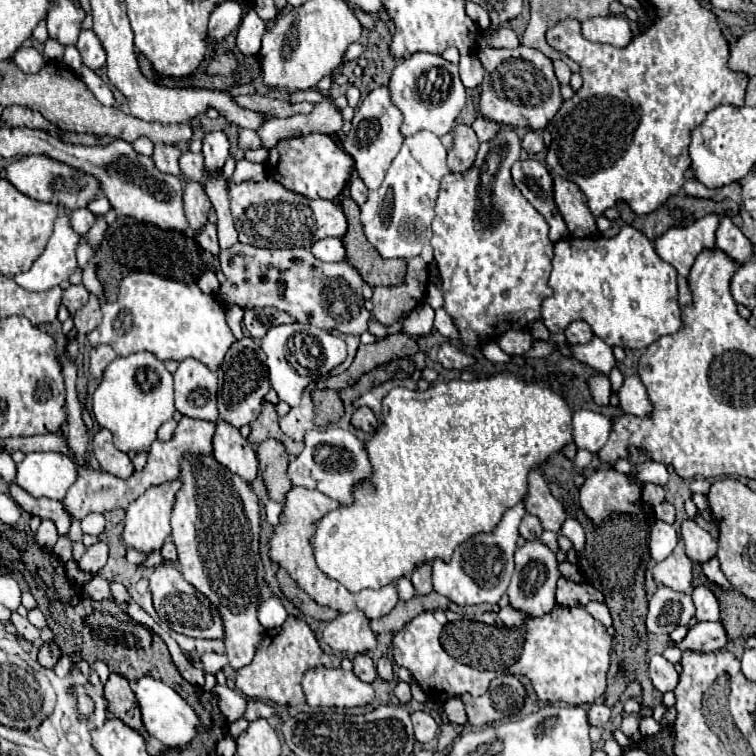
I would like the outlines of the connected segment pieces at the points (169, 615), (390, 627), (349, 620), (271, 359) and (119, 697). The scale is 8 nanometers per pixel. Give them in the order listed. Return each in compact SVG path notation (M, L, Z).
M161 564L155 566L155 572L149 576L149 588L153 592L153 606L159 614L159 618L175 632L181 632L185 636L193 638L223 638L223 622L215 606L197 592L185 578L183 574L171 566L171 564Z
M431 592L427 596L415 596L409 602L399 602L387 616L373 620L371 622L371 630L377 634L385 634L385 632L399 632L405 624L409 624L417 614L427 612L427 610L445 610L449 606L449 600L445 602L445 598L437 592Z
M361 610L339 614L323 630L323 642L335 652L357 656L375 648L375 634L369 630L369 620Z
M299 322L287 326L273 326L261 340L261 350L267 356L269 382L277 392L279 400L287 402L289 406L297 406L303 388L321 378L323 374L327 374L331 368L339 366L347 356L343 338L333 336L311 324L299 324Z
M119 674L109 676L109 680L105 682L105 698L109 700L109 710L121 722L125 722L129 728L137 730L145 740L149 740L149 732L145 730L143 720L141 720L139 702L137 702L129 682L123 676L119 676Z

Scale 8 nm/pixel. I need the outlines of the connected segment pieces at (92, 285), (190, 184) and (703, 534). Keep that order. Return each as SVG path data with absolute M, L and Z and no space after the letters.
M89 262L85 268L83 268L83 286L91 292L91 294L97 294L99 298L103 298L103 286L101 282L97 280L95 276L95 264Z
M195 180L185 182L183 206L185 206L185 214L187 214L191 228L193 230L203 228L203 224L207 222L207 212L211 208L211 202L209 202L209 198L199 182L195 182Z
M685 520L681 524L681 538L685 542L685 552L691 562L705 564L717 554L717 540L693 520Z

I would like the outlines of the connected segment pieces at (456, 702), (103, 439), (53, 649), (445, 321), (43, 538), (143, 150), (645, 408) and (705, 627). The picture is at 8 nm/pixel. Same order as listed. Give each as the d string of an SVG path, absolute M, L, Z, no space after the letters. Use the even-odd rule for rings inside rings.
M452 697L444 703L445 715L454 724L464 725L467 715L460 697Z
M99 430L95 434L93 454L99 460L103 472L109 472L117 478L129 478L133 474L133 464L131 464L129 456L113 446L109 430Z
M43 644L39 650L39 656L37 656L39 664L45 668L55 668L59 658L61 658L61 650L57 644Z
M445 308L435 310L435 330L441 332L451 342L457 342L459 340L459 328L455 326L455 320L451 318L451 314L447 314Z
M41 520L41 526L37 530L37 544L43 548L43 550L53 550L55 542L57 542L57 528L53 524L53 520Z
M145 136L137 138L137 140L133 142L133 148L135 148L137 154L143 154L143 156L151 156L151 154L153 154L153 142L151 142L149 138L145 138Z
M637 374L627 376L621 390L619 390L619 406L627 414L645 416L651 412L651 402L647 398L645 386Z
M697 622L681 644L677 644L681 650L693 650L693 652L717 652L725 648L727 634L721 622Z

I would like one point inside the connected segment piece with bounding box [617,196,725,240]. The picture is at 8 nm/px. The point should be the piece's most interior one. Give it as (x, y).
(680, 211)

